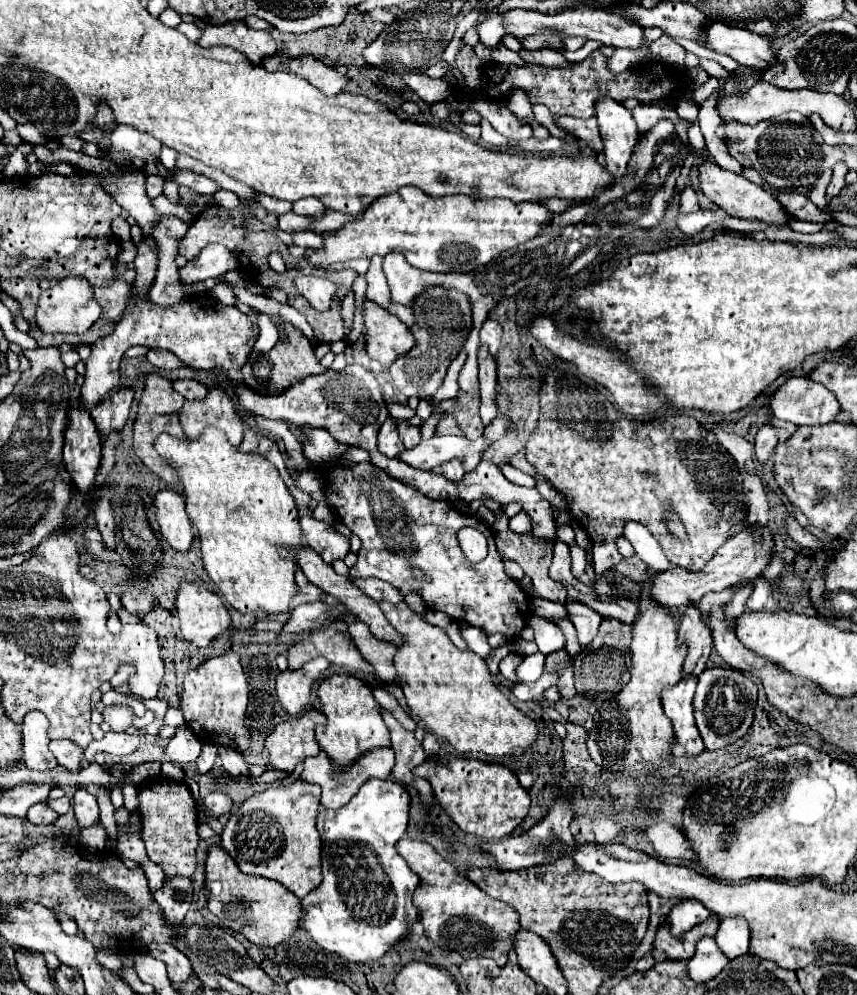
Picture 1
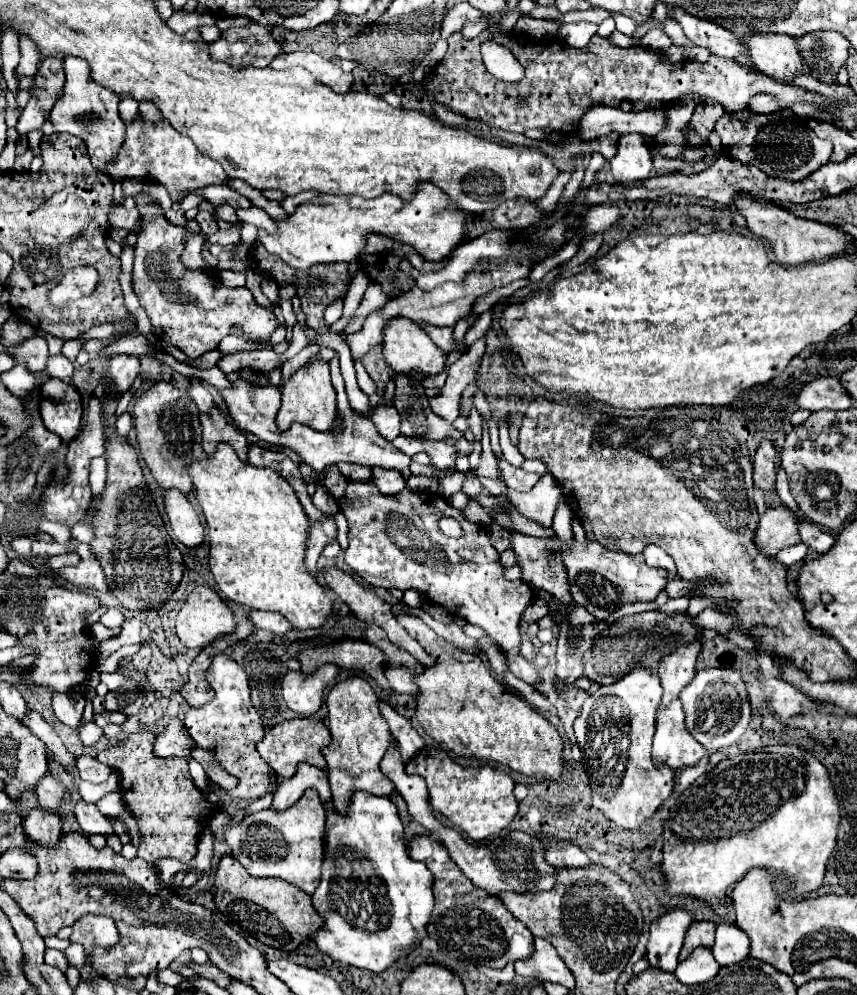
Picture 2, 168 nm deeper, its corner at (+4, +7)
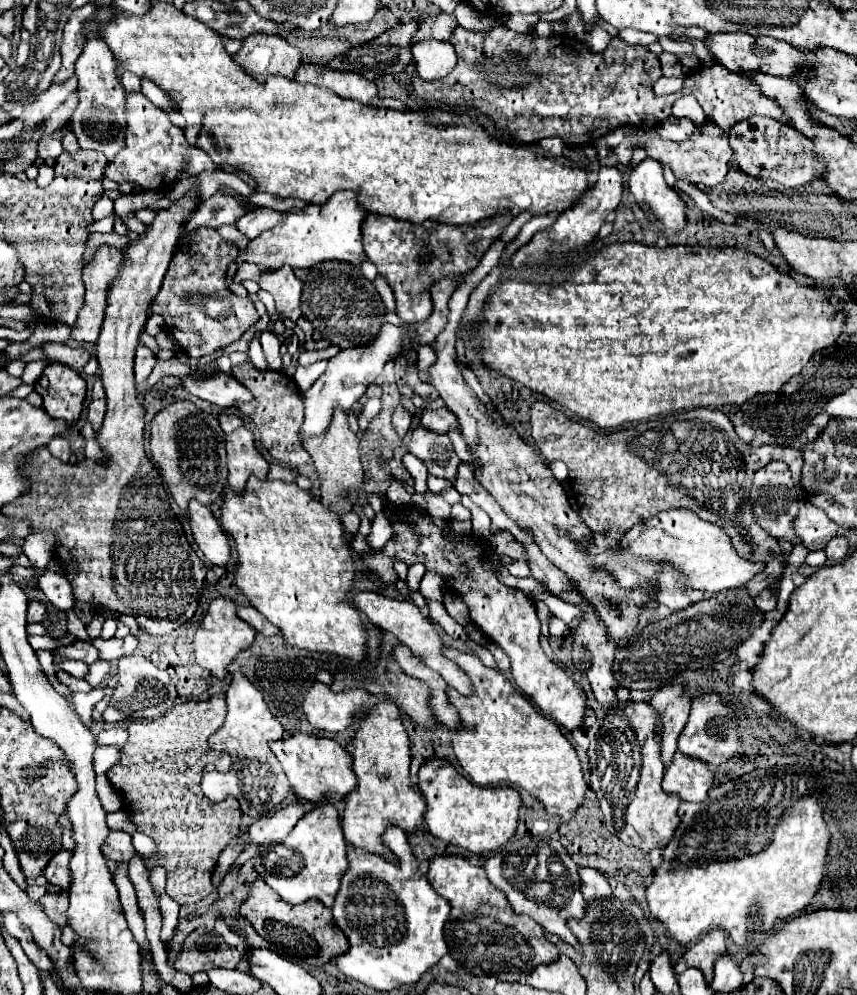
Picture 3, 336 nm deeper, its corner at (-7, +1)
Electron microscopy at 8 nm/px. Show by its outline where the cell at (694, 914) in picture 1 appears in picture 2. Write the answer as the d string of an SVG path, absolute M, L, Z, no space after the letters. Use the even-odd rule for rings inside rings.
M672 910L650 924L650 940L646 946L646 960L650 966L664 972L674 972L684 934L692 918L686 910Z

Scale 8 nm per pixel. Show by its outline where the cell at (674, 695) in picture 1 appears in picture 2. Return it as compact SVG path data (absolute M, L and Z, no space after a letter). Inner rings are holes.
M678 700L668 706L660 706L656 718L658 724L652 750L654 766L670 766L672 770L680 770L682 766L694 766L702 756L706 756L704 748L688 736L688 730L684 728L684 712Z

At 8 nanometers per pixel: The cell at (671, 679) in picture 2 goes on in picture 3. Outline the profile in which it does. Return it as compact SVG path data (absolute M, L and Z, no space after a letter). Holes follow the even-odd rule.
M669 684L657 690L657 694L651 700L651 706L663 714L663 726L661 726L661 756L665 768L671 764L671 758L675 754L675 742L679 740L679 734L689 718L689 706L691 698L687 696L685 688L681 684Z

